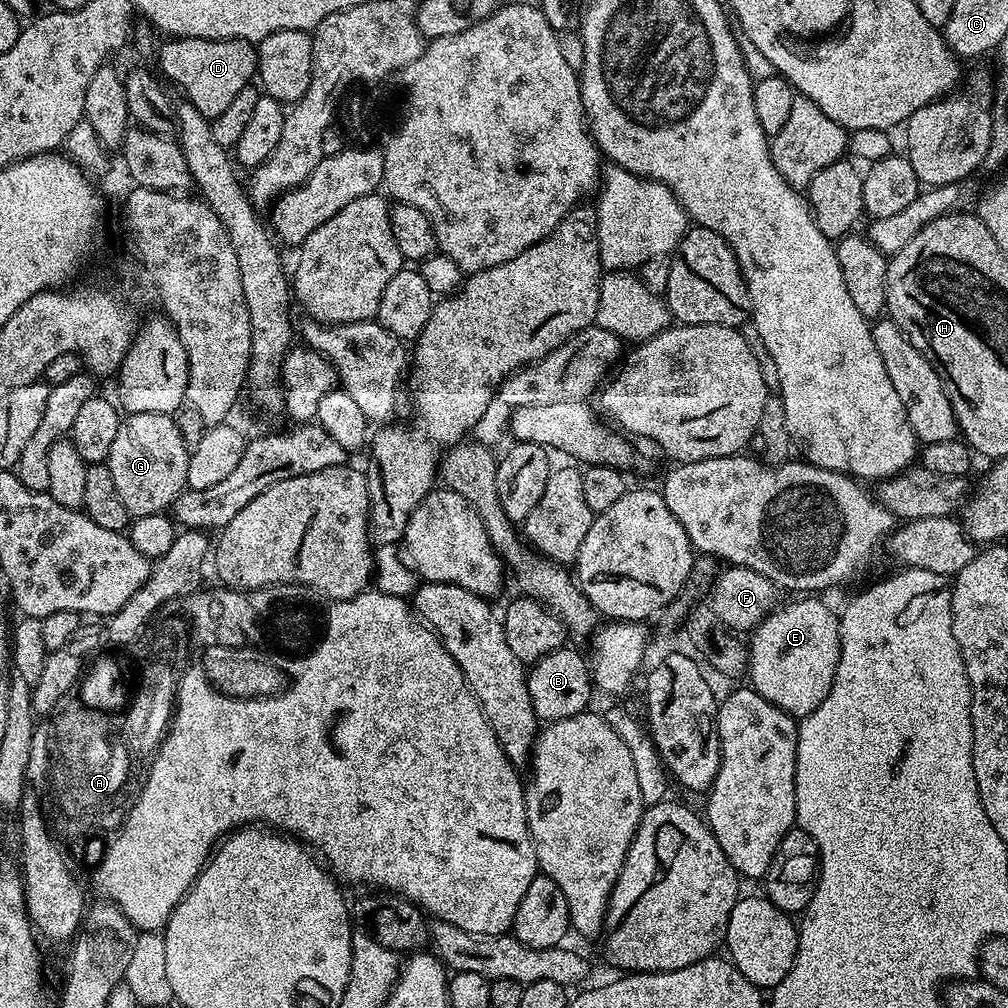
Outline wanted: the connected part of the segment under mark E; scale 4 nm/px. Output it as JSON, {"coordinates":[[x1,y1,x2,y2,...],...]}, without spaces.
{"coordinates":[[820,598,781,603,751,633,747,679,757,694,793,718,803,718,830,694,840,657,840,617]]}

